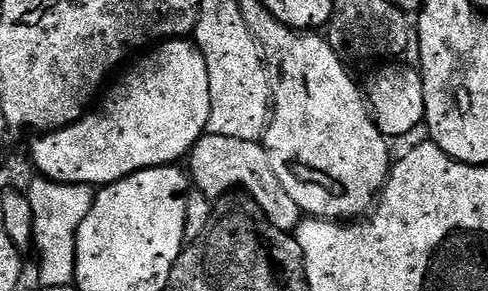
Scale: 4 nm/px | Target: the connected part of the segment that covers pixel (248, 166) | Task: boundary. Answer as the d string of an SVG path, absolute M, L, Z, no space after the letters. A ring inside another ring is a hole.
M208 133L202 135L187 156L188 174L191 183L200 194L210 201L220 200L228 196L236 187L242 187L246 196L252 197L261 206L263 213L275 225L275 229L283 229L290 233L296 232L303 213L295 201L279 185L279 177L275 177L275 169L271 169L269 154L258 141L239 141L239 137L219 137ZM229 191L229 192L228 192ZM221 195L221 196L220 196Z

